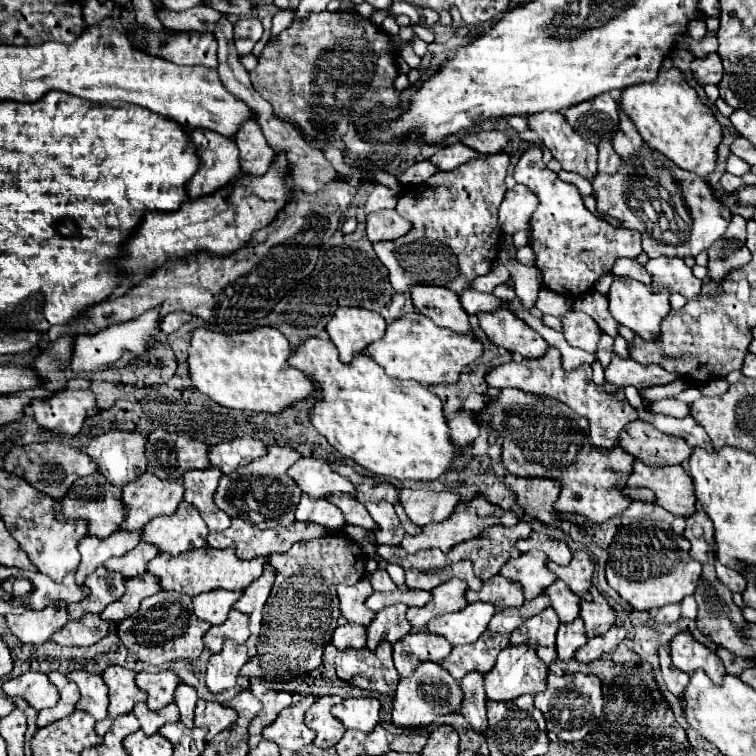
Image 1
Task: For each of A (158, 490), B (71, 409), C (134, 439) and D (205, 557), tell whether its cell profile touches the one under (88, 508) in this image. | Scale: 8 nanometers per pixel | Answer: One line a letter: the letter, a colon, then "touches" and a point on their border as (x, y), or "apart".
A: touches (124, 509)
B: apart
C: touches (108, 480)
D: apart

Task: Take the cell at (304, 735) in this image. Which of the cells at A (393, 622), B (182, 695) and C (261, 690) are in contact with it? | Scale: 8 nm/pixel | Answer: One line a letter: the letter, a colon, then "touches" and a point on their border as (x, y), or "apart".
A: apart
B: apart
C: touches (273, 721)

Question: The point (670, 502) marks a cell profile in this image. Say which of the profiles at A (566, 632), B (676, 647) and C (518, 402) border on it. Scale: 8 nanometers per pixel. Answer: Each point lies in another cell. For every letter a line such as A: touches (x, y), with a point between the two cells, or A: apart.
A: apart
B: apart
C: touches (630, 472)

